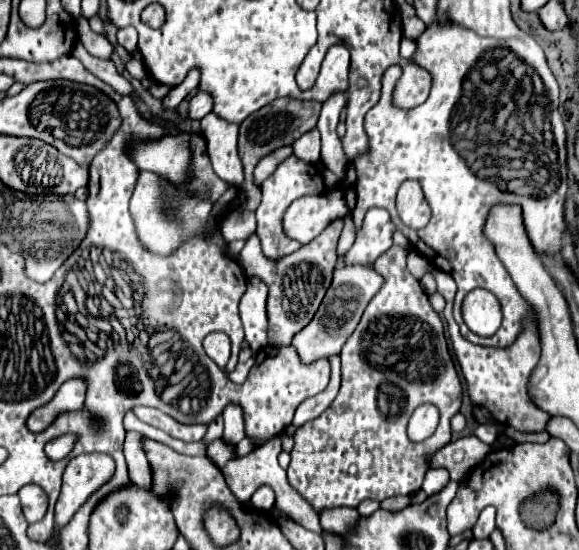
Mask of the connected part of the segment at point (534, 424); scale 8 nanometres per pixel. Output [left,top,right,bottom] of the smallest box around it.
[435,271,549,431]

